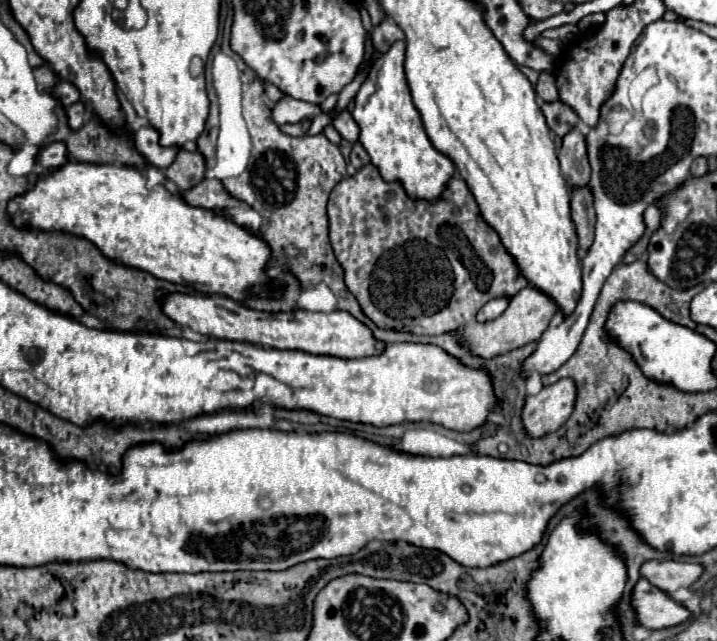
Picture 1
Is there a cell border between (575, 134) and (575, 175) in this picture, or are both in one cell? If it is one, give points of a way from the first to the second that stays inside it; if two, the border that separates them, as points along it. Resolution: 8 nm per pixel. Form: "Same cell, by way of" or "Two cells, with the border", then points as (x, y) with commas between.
Same cell, by way of (570, 159)

